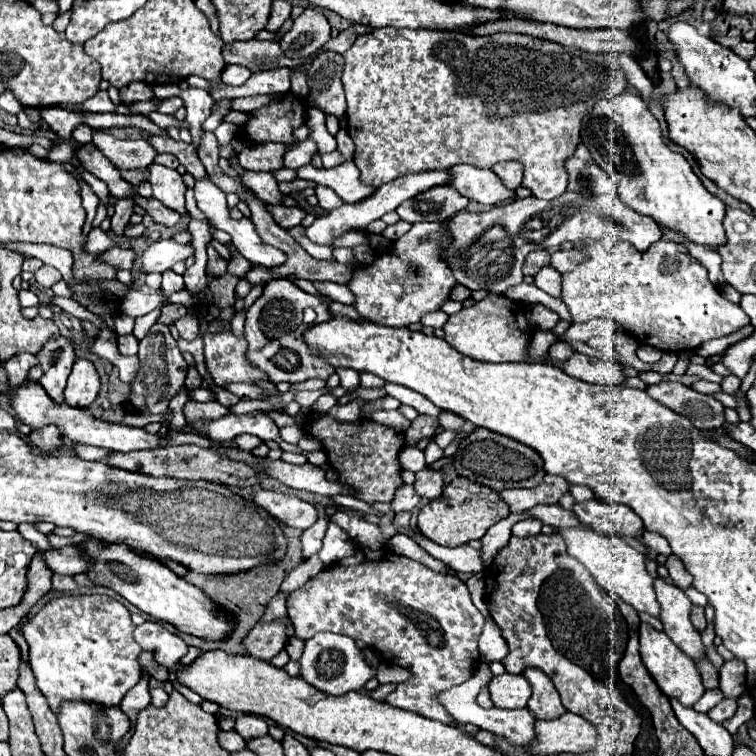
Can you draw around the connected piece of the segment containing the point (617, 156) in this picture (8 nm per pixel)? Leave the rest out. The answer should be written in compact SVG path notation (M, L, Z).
M630 86L618 96L602 98L592 106L592 112L582 120L580 142L590 150L596 164L612 166L620 184L620 200L626 206L638 214L654 218L662 226L682 232L696 244L706 244L710 248L724 244L724 202L702 186L682 154L672 152L664 144L658 120Z

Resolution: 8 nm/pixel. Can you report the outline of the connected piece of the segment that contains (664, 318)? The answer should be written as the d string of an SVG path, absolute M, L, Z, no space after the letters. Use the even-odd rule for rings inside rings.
M586 238L576 242L576 250L584 254L584 260L570 272L562 274L562 296L560 300L568 306L572 322L586 322L592 318L612 316L620 330L634 334L640 344L648 344L662 352L684 352L696 350L702 342L722 338L738 328L750 324L750 318L740 306L728 302L716 286L710 284L706 268L694 260L684 246L660 238L648 250L640 252L630 242L606 242Z

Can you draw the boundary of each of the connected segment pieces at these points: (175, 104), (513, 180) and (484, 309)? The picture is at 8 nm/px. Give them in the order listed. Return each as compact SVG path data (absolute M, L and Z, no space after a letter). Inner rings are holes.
M174 96L174 98L164 98L164 100L158 100L158 98L156 98L156 102L158 102L158 110L164 112L164 114L174 114L174 112L182 106L182 100L180 100L178 96Z
M498 162L492 166L492 172L498 174L498 178L508 186L510 190L516 190L522 182L522 164L520 162Z
M488 294L474 306L452 314L444 324L444 332L448 344L480 362L524 362L531 340L531 326L521 307L500 294Z

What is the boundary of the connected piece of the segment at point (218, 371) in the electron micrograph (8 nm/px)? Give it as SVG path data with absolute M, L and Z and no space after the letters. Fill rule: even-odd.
M200 322L206 366L218 386L224 386L228 382L268 380L258 368L248 364L244 338L238 338L232 332L212 334L208 326L208 322Z

